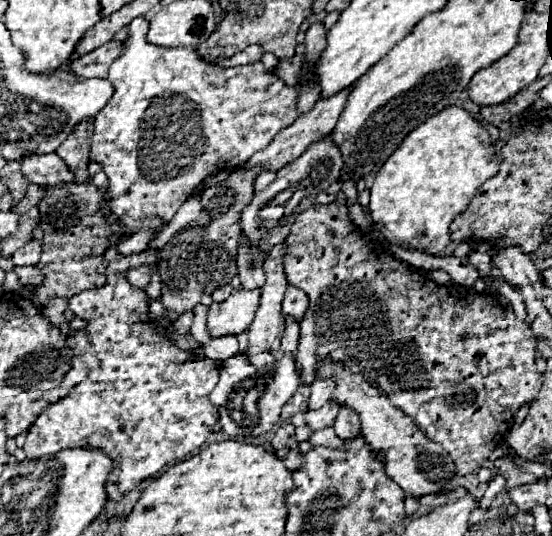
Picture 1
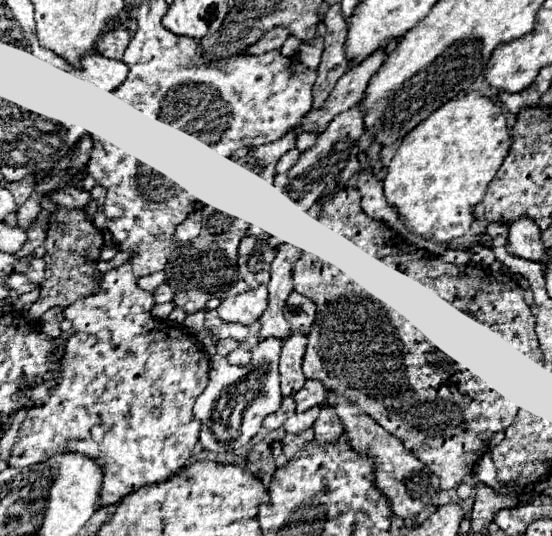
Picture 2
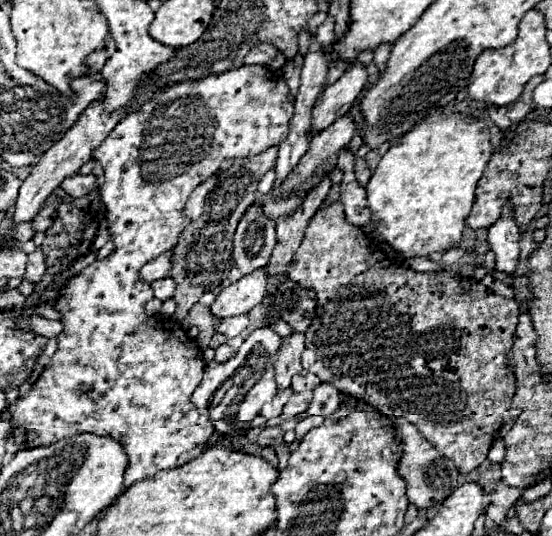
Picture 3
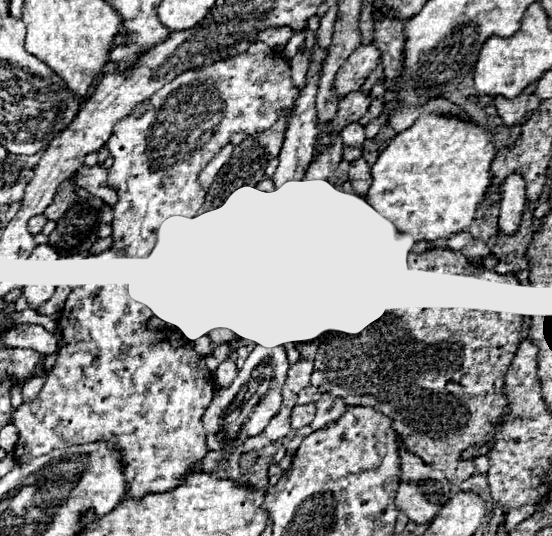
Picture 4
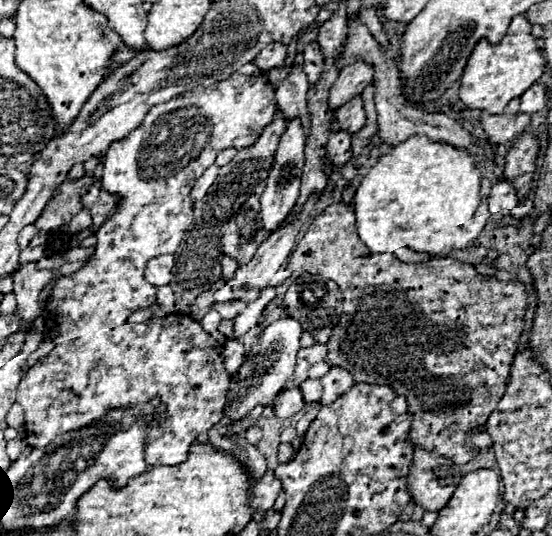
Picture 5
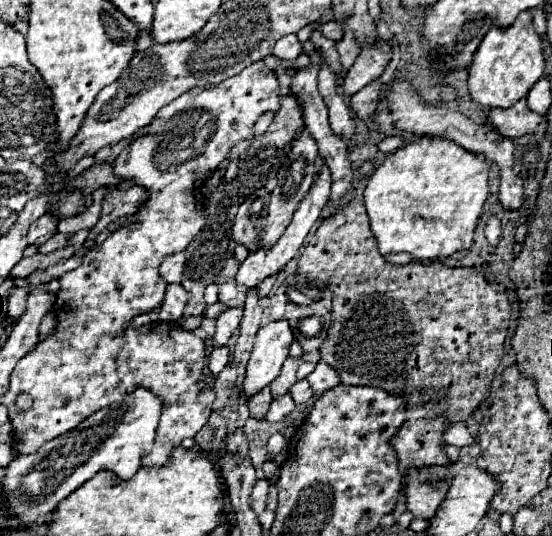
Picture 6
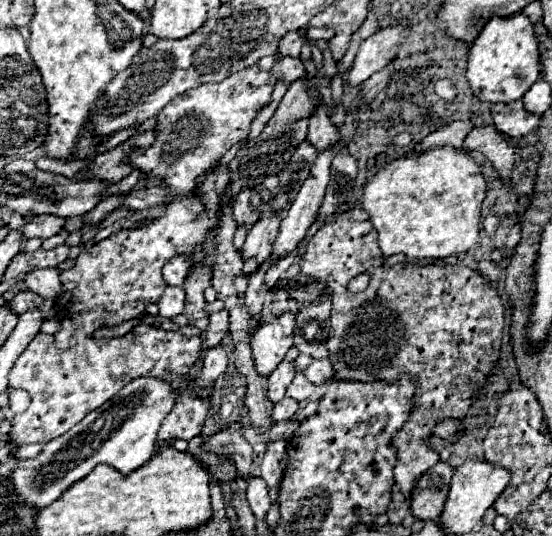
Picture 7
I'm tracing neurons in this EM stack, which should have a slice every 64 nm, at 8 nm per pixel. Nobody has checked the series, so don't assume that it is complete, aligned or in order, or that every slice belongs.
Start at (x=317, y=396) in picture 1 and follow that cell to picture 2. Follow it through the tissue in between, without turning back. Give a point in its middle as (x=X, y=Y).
(x=312, y=395)

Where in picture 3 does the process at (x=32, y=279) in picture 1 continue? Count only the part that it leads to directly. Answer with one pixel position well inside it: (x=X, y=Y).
(x=9, y=263)

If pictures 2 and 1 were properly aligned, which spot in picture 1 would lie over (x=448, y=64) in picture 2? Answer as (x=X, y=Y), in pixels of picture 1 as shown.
(x=429, y=82)

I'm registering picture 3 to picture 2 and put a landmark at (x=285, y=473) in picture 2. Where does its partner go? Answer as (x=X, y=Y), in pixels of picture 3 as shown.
(x=301, y=459)

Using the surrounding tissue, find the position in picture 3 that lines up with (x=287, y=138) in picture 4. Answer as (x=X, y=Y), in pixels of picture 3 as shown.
(x=278, y=156)

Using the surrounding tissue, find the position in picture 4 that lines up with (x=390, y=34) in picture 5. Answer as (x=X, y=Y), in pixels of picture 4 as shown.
(x=402, y=16)

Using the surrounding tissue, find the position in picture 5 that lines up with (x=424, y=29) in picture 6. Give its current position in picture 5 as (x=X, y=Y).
(x=413, y=33)

